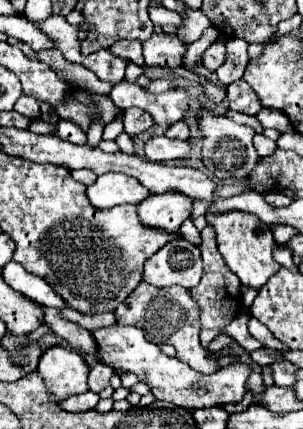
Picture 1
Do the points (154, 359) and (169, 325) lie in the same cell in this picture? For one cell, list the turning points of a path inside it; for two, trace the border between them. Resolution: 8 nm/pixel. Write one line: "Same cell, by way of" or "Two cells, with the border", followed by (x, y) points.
Two cells, with the border (116, 324), (138, 327), (139, 329), (141, 329), (141, 331), (144, 331), (145, 337), (151, 343), (154, 343), (155, 345), (159, 346)

